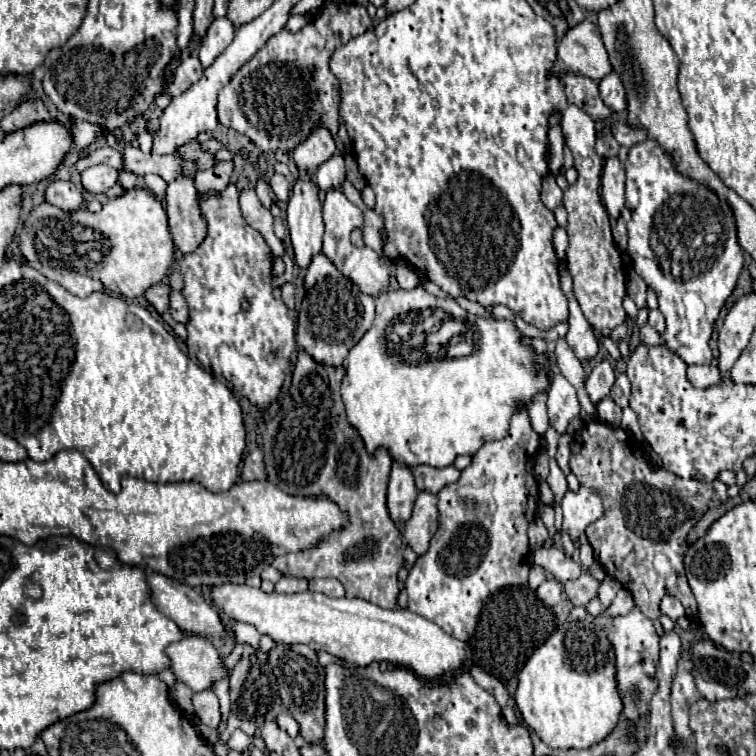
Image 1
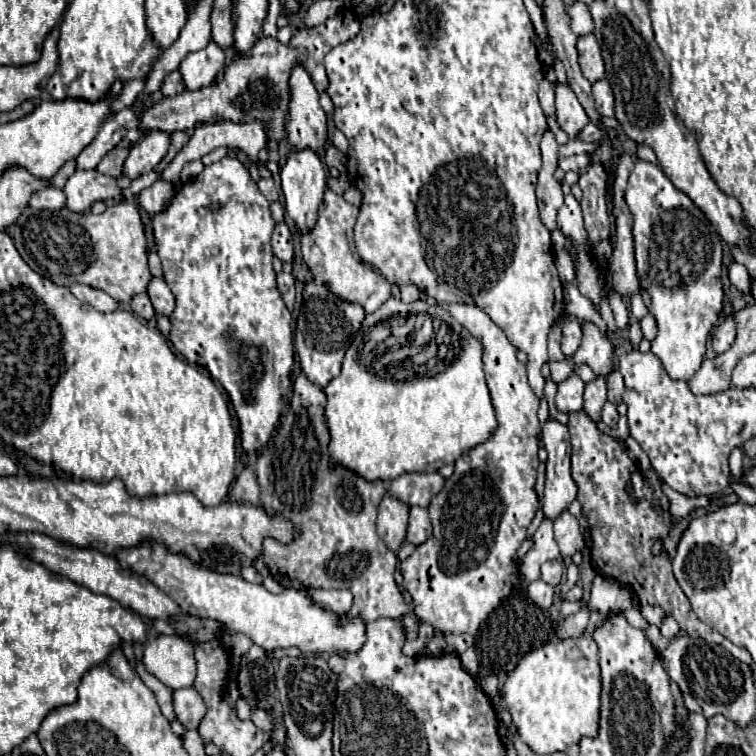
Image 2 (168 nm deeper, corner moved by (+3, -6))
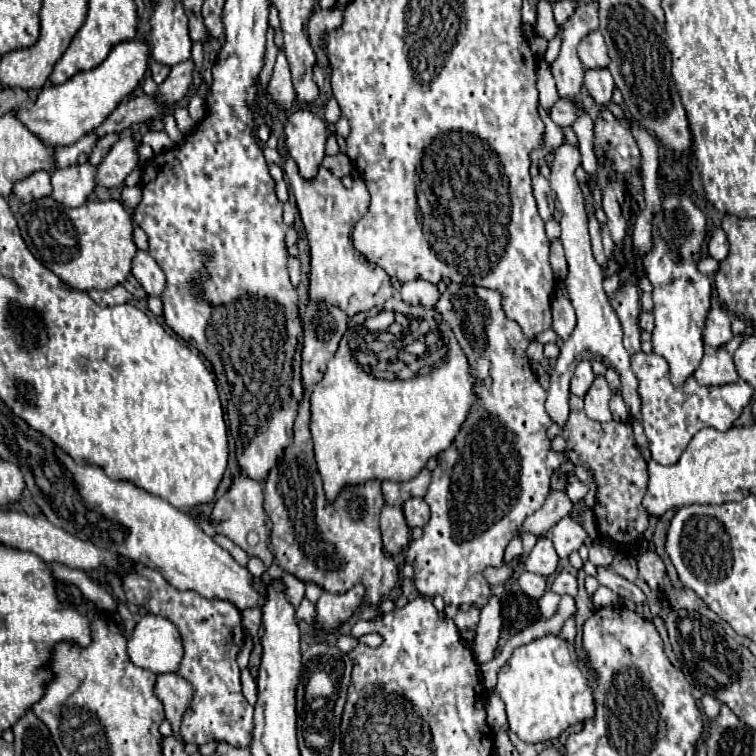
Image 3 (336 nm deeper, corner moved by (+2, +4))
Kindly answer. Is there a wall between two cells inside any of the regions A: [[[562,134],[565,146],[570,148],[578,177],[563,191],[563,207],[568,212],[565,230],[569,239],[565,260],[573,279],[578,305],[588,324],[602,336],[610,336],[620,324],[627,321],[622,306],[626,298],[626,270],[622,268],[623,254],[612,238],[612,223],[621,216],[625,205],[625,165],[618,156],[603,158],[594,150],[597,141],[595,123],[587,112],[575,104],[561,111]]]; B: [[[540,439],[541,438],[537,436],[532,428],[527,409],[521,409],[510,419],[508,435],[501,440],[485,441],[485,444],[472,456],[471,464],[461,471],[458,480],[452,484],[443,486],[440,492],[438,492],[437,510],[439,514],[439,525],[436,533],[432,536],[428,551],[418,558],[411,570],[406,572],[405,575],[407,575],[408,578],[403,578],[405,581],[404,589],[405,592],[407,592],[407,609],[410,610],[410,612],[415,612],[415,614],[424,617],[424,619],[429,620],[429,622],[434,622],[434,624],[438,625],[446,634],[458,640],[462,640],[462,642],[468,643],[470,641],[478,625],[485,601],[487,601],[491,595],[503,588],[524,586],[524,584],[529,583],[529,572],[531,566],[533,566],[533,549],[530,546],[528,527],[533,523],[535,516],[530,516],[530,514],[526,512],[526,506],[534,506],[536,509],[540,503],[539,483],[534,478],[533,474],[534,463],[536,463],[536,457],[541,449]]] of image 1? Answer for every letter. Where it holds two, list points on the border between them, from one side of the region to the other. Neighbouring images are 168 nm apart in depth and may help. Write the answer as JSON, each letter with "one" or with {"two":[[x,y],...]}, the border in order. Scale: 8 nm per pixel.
{"A":{"two":[[606,158],[601,170],[600,196],[612,222]]},"B":"one"}

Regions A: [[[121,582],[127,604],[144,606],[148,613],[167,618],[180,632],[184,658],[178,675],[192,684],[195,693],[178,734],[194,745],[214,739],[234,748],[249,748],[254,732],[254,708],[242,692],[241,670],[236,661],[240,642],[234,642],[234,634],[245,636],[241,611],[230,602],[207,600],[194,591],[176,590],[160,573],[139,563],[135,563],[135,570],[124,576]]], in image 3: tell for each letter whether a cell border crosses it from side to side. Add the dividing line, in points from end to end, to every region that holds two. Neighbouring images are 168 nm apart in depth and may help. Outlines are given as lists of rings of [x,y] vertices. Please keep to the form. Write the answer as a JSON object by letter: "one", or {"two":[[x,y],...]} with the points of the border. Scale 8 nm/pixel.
{"A":"one"}

